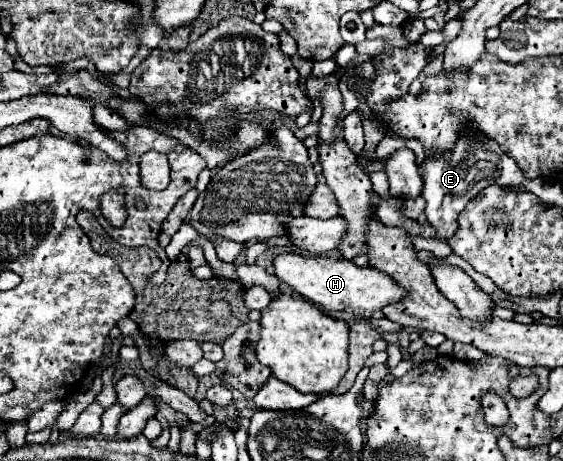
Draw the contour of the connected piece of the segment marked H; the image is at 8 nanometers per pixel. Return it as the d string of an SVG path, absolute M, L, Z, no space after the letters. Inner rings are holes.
M283 253L275 259L273 267L279 281L283 281L293 291L321 305L327 311L345 311L345 307L353 311L375 311L383 309L385 305L399 303L407 297L407 291L383 271L375 267L357 267L353 261L347 259L303 257L297 253Z

